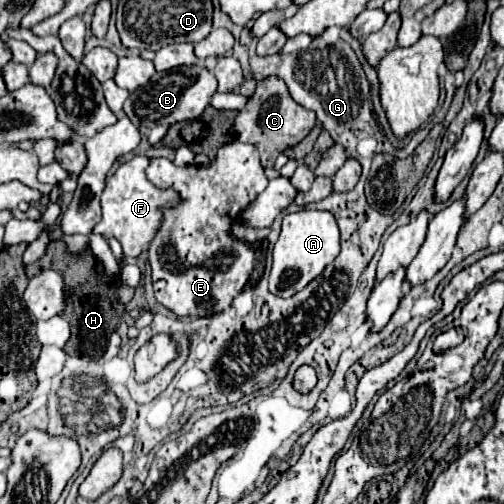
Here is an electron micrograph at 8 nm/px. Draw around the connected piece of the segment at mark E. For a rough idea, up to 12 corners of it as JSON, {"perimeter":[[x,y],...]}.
{"perimeter":[[257,148],[211,168],[155,158],[183,200],[149,246],[155,298],[177,316],[225,310],[253,270],[227,230],[267,188]]}

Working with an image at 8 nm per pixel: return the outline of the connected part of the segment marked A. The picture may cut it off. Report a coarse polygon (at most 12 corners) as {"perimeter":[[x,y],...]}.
{"perimeter":[[331,212],[283,218],[269,292],[289,298],[339,254]]}

